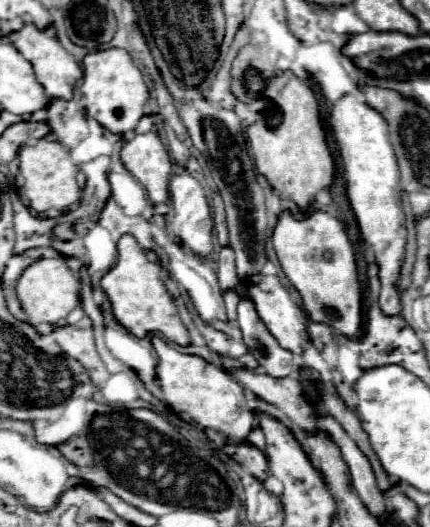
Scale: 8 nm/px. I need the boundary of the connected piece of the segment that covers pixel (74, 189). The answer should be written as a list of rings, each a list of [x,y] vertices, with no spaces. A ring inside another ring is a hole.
[[[40,139],[36,145],[24,147],[18,153],[18,159],[20,159],[20,171],[24,175],[26,197],[30,201],[30,209],[34,209],[36,213],[44,213],[48,209],[66,211],[72,203],[76,203],[80,199],[82,191],[78,187],[78,179],[76,179],[78,167],[72,163],[64,145],[60,145],[58,141]]]

